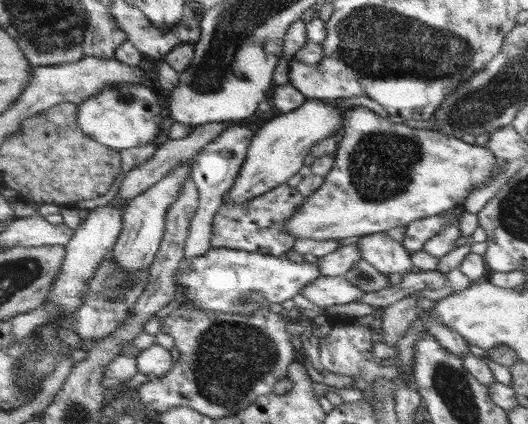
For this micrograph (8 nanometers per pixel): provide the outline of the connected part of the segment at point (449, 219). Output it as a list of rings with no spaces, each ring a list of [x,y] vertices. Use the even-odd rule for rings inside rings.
[[[455,207],[455,209],[449,209],[449,211],[443,211],[435,217],[425,217],[425,219],[419,219],[419,221],[413,221],[405,227],[405,237],[401,241],[403,249],[407,253],[417,253],[421,251],[421,247],[431,239],[435,237],[439,231],[443,231],[447,225],[453,225],[457,223],[461,217],[465,215],[465,209],[463,207]]]

